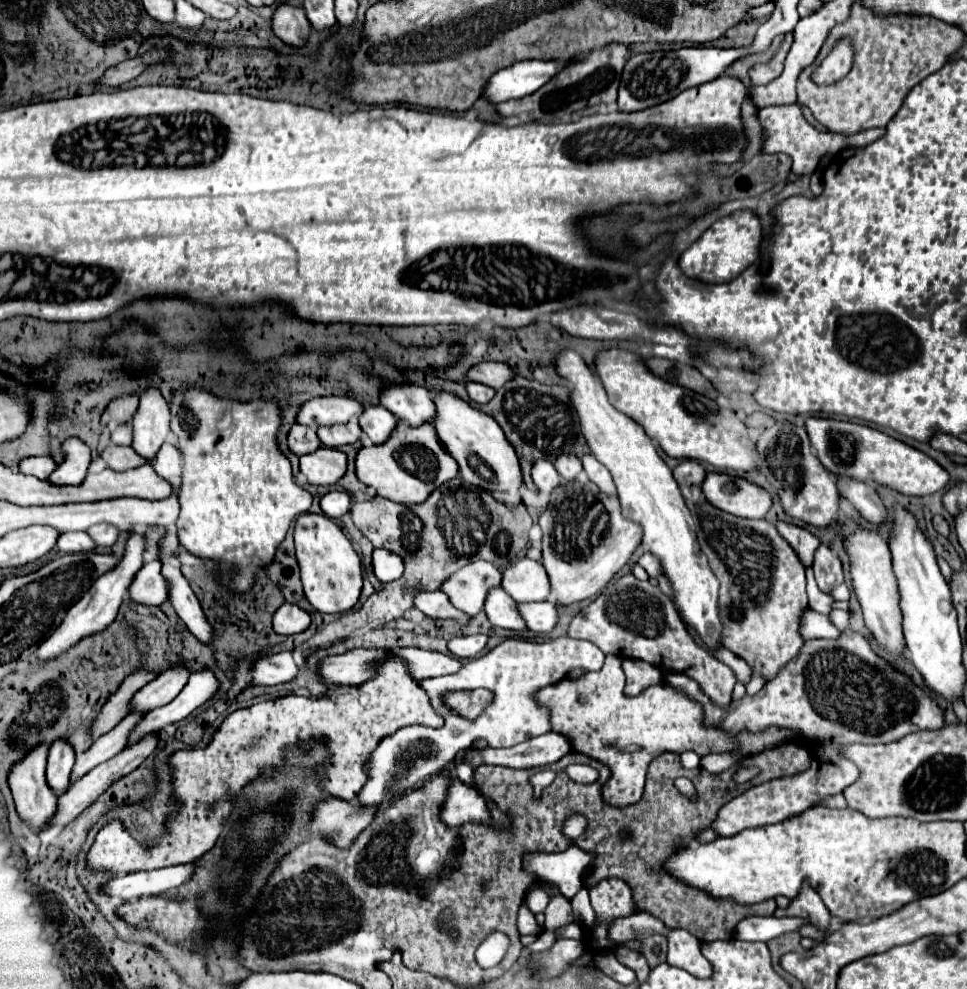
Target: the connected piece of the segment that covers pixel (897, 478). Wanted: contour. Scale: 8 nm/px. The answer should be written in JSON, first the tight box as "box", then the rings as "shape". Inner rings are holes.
{"box":[806,417,948,495],"shape":[[[808,417],[806,431],[816,457],[832,473],[844,473],[860,481],[870,479],[888,485],[904,495],[930,495],[944,489],[944,485],[948,483],[948,473],[932,457],[878,429],[848,421]]]}

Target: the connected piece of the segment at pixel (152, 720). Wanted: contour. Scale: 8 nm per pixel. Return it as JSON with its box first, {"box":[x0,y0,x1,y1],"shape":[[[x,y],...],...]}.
{"box":[128,669,220,745],"shape":[[[202,669],[202,671],[192,673],[186,689],[182,689],[182,693],[172,703],[150,711],[142,719],[142,725],[138,729],[134,729],[134,733],[130,735],[128,745],[138,741],[138,737],[142,737],[142,733],[152,733],[154,729],[162,729],[170,723],[186,719],[192,711],[196,711],[206,701],[210,701],[218,693],[218,689],[220,689],[220,681],[216,679],[216,675],[212,671]]]}

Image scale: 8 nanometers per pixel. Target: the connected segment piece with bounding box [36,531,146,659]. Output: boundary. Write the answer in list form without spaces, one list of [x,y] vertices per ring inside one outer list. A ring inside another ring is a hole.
[[[132,531],[128,541],[126,541],[126,549],[122,559],[118,561],[118,565],[114,569],[110,569],[110,573],[104,573],[102,577],[98,577],[94,581],[94,585],[86,591],[86,595],[68,611],[66,619],[62,621],[62,625],[42,643],[42,647],[38,649],[36,657],[38,659],[50,659],[56,657],[58,653],[70,649],[70,645],[74,645],[76,641],[80,641],[82,637],[90,635],[90,633],[98,633],[102,629],[106,629],[106,625],[110,625],[118,613],[118,607],[122,603],[122,599],[128,595],[128,587],[132,585],[136,573],[142,569],[142,555],[144,555],[144,533],[140,531]]]

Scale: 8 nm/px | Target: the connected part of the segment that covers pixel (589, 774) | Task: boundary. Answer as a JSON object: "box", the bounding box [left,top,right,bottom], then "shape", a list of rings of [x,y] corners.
{"box":[565,764,599,784],"shape":[[[573,764],[568,766],[565,771],[570,779],[582,784],[593,783],[599,776],[594,768],[586,764]]]}

